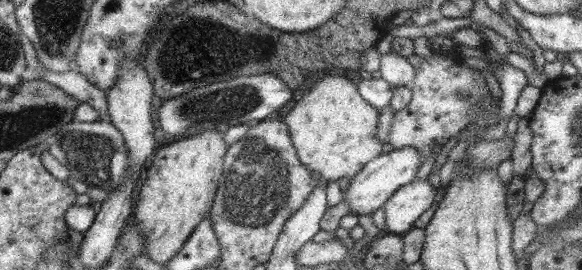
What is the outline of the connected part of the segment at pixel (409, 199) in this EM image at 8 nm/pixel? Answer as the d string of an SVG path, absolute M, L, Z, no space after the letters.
M416 178L412 183L401 187L382 206L386 211L387 230L404 235L413 229L419 219L437 197L437 189L427 179Z

